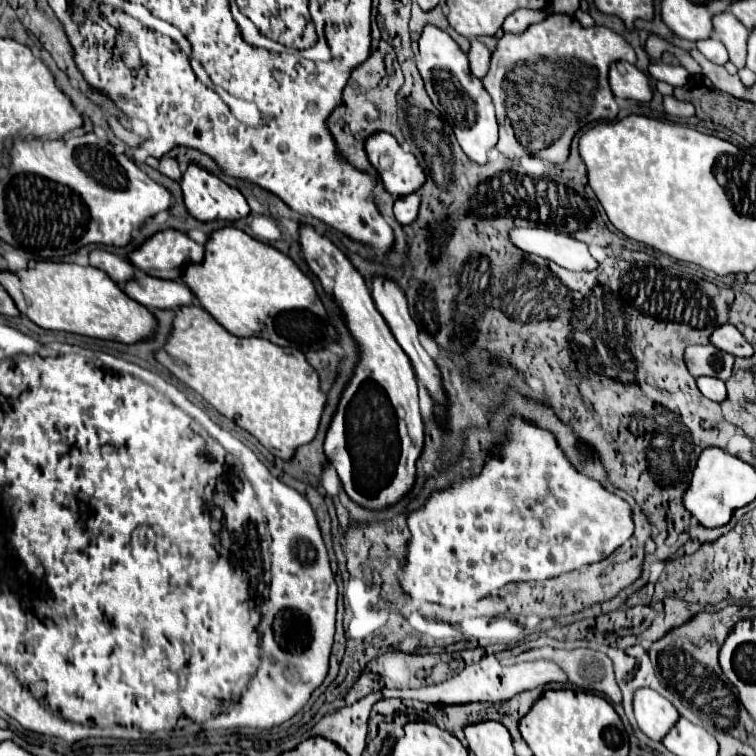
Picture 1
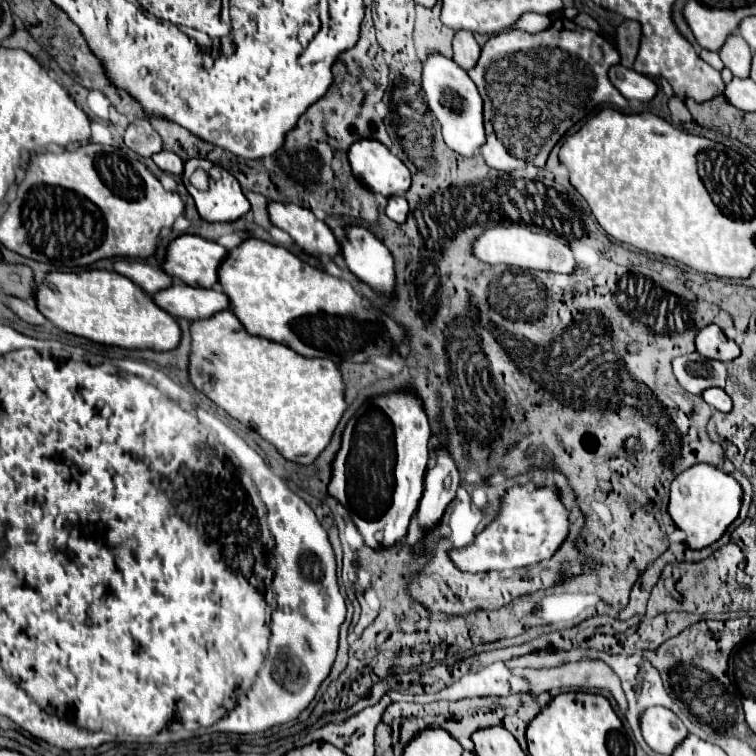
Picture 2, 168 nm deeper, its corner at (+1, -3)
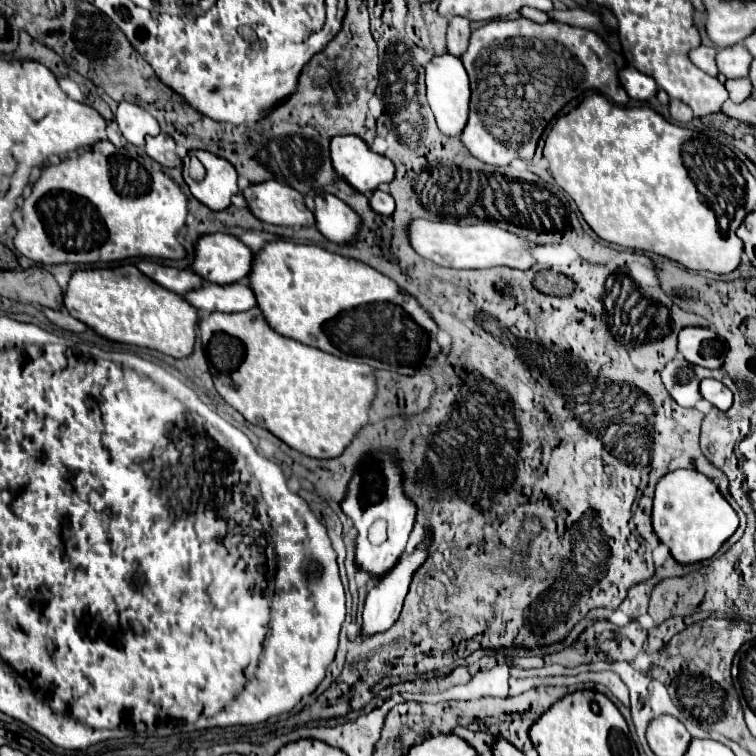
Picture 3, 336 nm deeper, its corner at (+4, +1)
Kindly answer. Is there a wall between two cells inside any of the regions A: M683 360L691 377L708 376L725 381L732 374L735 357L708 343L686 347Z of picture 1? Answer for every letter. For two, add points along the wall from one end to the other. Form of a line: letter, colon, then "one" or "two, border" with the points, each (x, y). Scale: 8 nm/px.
A: one

